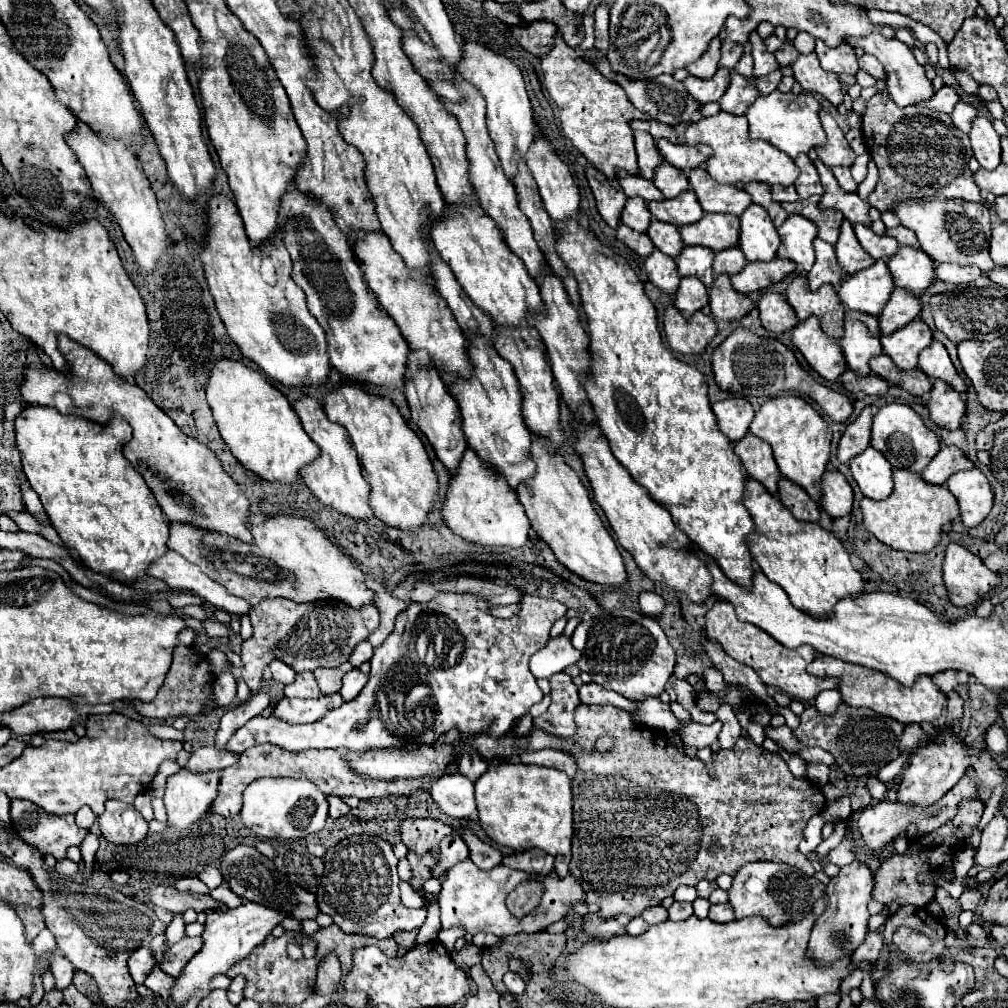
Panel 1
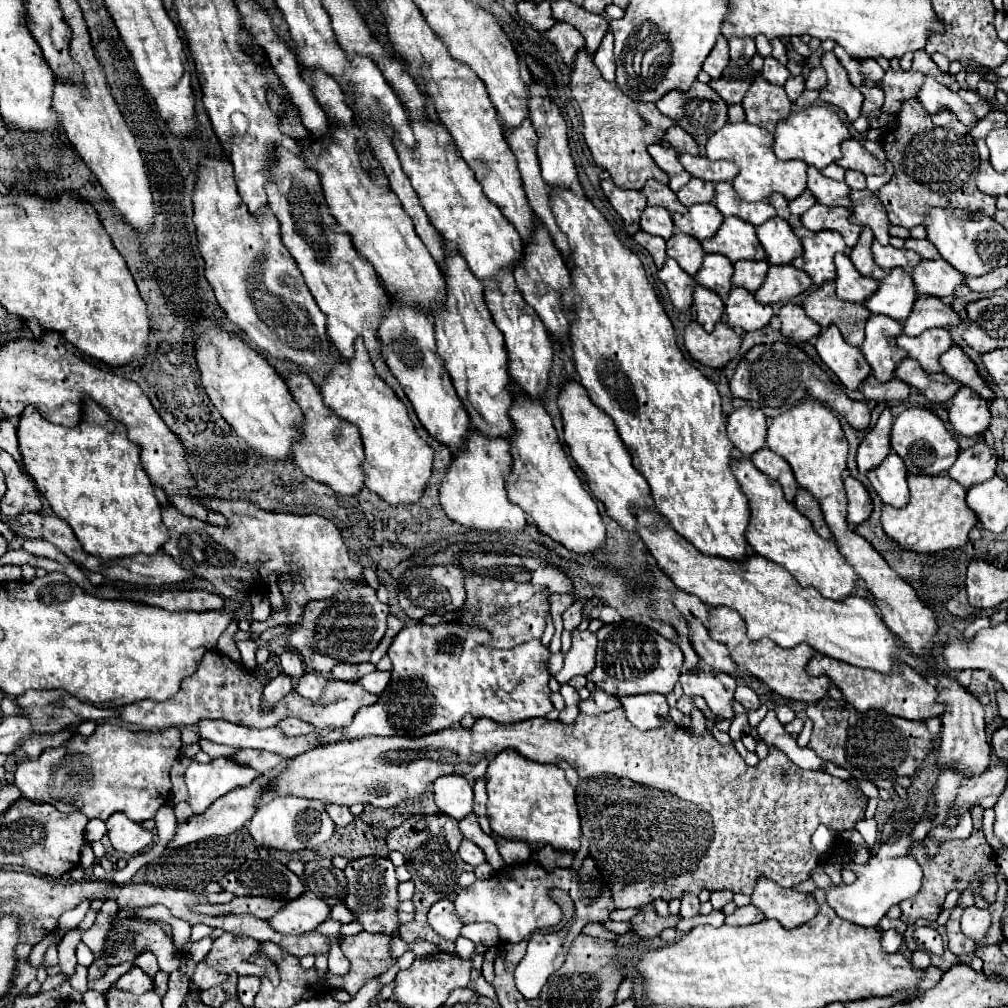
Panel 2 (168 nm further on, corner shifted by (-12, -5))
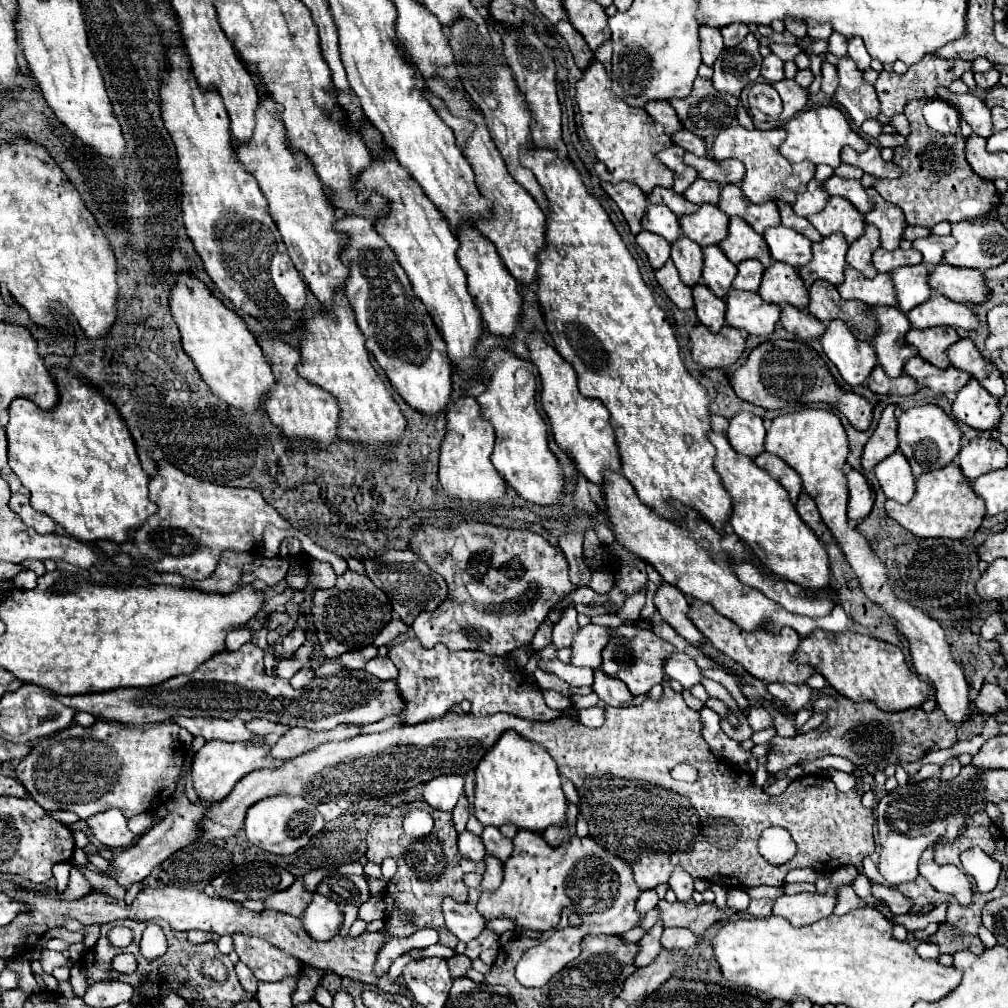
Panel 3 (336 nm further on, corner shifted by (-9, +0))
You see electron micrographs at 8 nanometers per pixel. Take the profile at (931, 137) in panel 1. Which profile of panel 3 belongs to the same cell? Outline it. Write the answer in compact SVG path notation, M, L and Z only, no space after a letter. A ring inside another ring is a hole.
M912 100L904 108L904 116L912 130L906 136L906 144L894 148L892 158L892 162L902 170L902 176L896 180L876 180L876 192L904 212L906 224L922 228L932 228L942 220L974 220L994 210L1000 196L994 184L990 180L980 180L966 162L966 138L960 132L946 136L934 134L922 116L922 106L924 100Z

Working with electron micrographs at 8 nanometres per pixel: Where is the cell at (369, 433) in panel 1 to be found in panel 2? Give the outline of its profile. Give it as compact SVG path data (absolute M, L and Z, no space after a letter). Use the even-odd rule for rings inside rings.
M363 343L355 345L353 359L339 359L339 363L327 373L319 391L327 407L331 407L341 419L357 425L361 431L365 449L365 485L391 505L415 503L419 495L423 495L423 487L431 477L433 451L417 435L405 403L401 403L395 391L375 375Z

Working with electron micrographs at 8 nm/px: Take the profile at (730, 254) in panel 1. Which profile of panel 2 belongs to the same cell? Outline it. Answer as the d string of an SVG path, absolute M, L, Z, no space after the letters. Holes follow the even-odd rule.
M737 261L733 273L733 285L753 293L763 285L767 269L769 269L767 261Z

